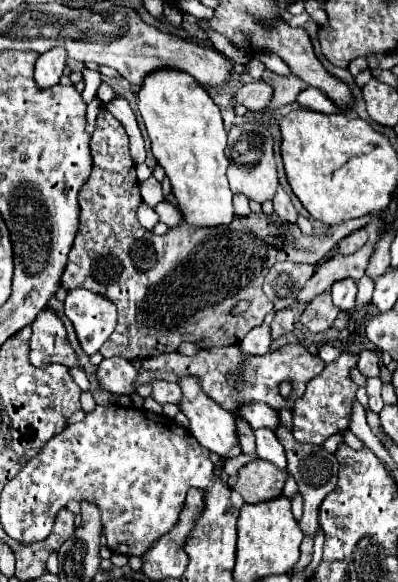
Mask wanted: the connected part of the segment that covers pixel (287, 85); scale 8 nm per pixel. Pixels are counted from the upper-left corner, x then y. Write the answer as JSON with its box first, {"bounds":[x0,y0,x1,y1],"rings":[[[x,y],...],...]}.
{"bounds":[262,71,308,109],"rings":[[[264,71],[262,75],[262,81],[270,83],[274,87],[274,97],[272,97],[272,103],[268,105],[268,109],[278,109],[282,105],[288,105],[292,101],[296,101],[296,95],[300,91],[304,91],[308,87],[308,83],[304,83],[300,77],[296,75],[278,75],[278,73],[272,73],[272,71]]]}

